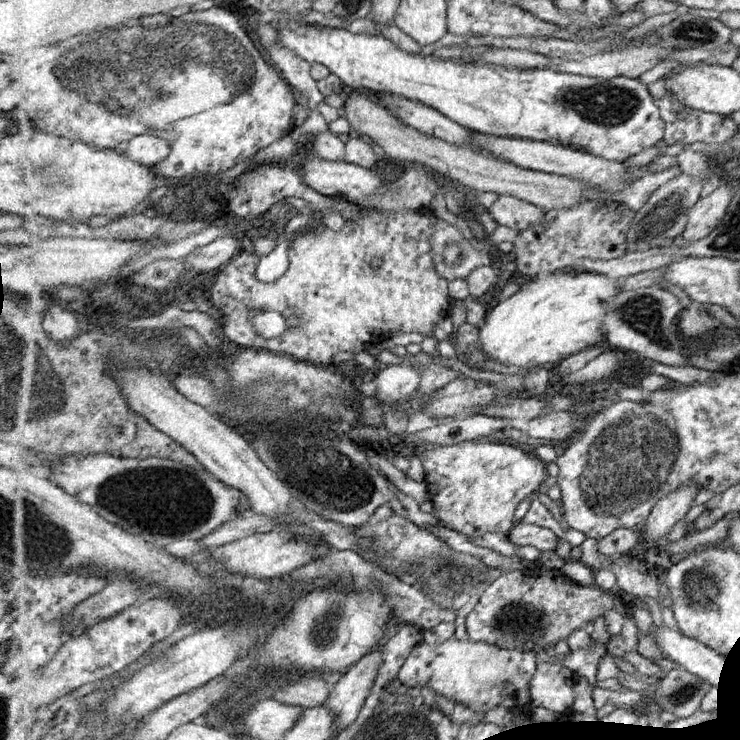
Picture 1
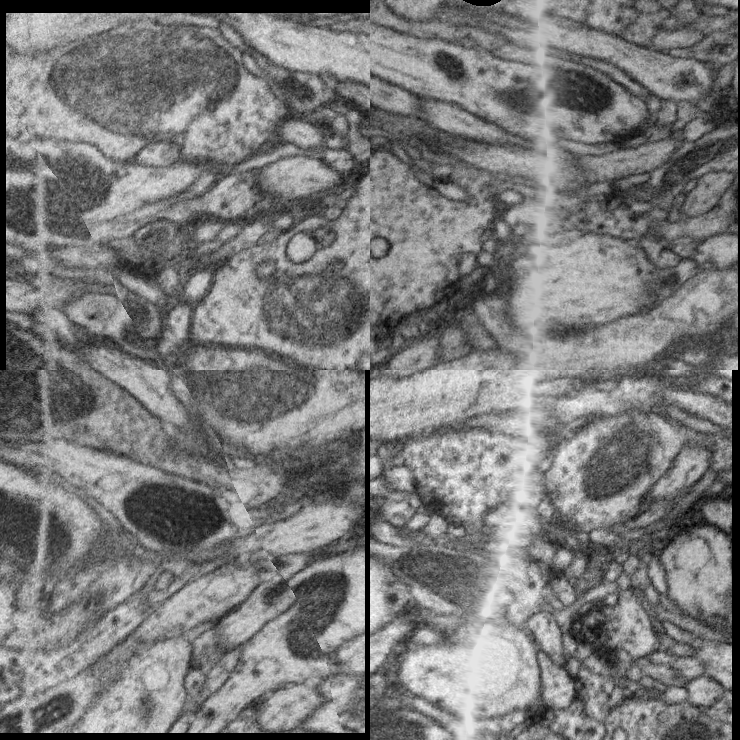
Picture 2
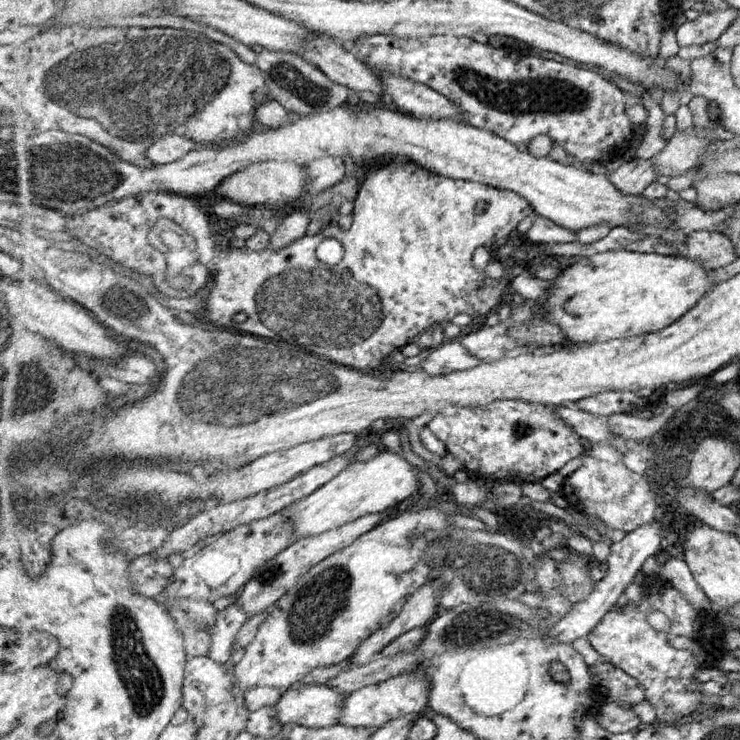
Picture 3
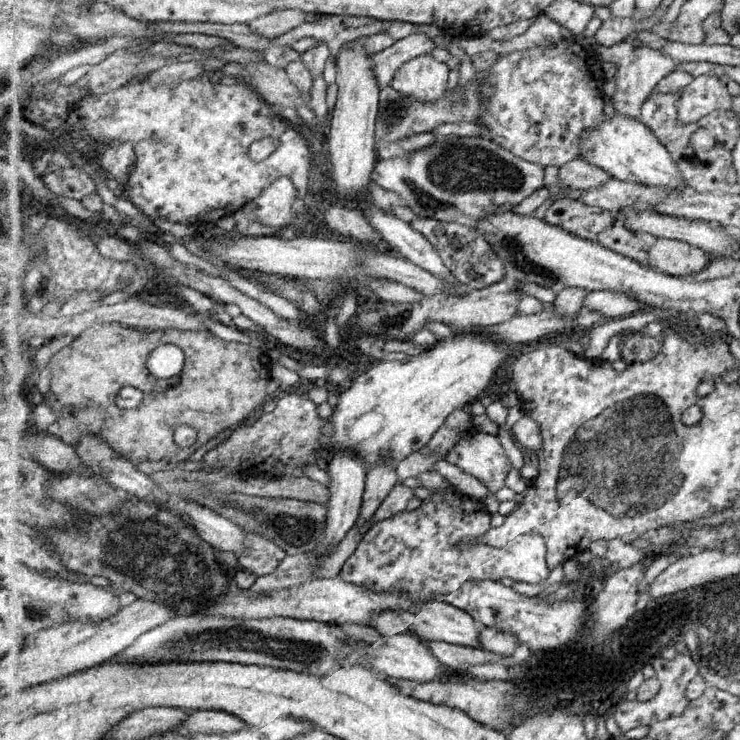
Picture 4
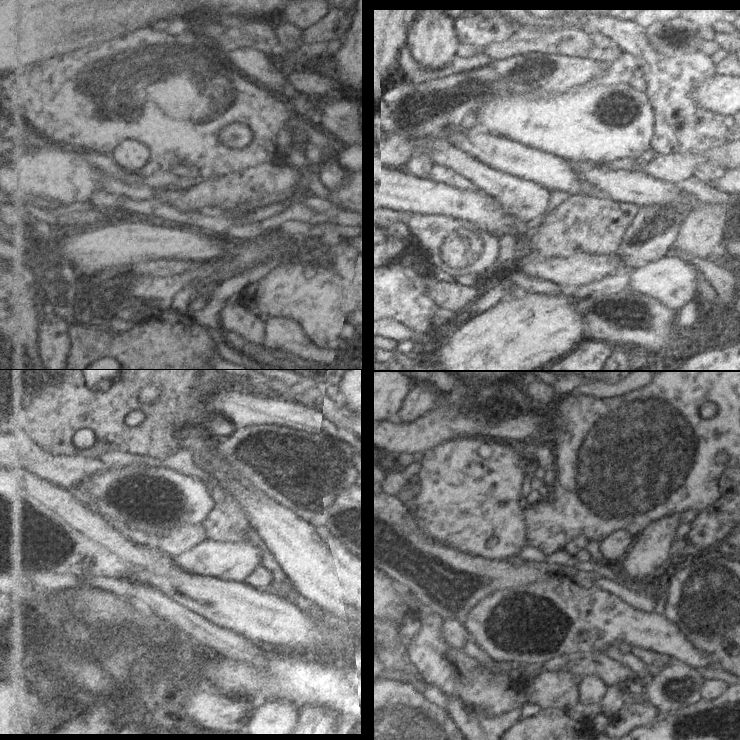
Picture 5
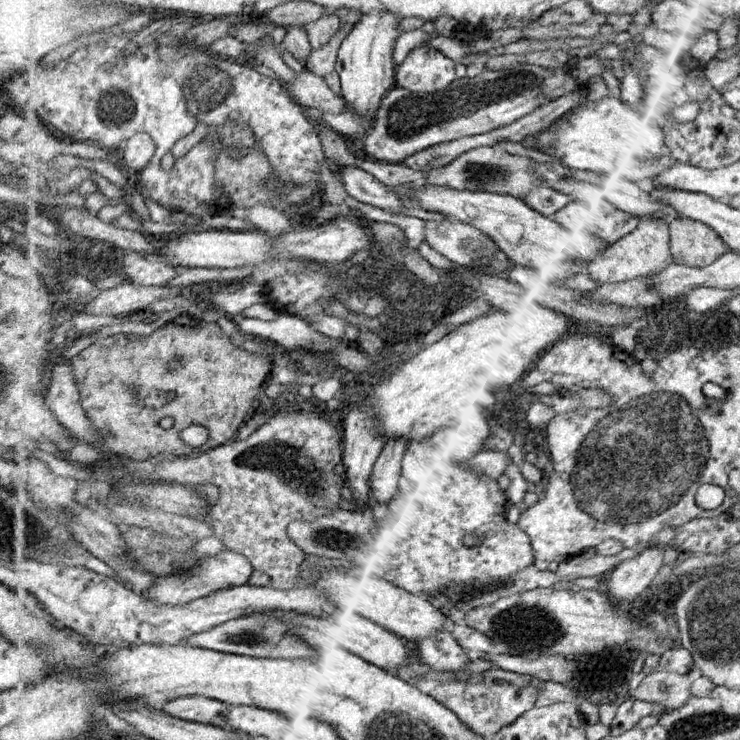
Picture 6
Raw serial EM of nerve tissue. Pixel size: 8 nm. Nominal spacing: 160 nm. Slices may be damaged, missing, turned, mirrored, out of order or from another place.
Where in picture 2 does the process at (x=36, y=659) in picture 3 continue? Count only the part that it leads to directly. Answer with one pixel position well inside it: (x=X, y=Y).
(x=5, y=676)

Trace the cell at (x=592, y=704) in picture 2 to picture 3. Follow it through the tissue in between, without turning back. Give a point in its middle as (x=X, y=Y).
(x=612, y=684)

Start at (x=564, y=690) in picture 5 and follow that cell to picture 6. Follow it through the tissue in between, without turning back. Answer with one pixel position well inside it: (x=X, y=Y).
(x=486, y=707)

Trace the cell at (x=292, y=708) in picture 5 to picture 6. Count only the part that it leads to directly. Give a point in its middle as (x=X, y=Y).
(x=253, y=721)

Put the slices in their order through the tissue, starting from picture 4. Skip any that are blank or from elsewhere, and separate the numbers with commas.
4, 6, 5, 1, 2, 3

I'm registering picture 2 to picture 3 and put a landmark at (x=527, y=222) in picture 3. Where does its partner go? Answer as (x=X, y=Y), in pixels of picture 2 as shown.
(x=524, y=203)

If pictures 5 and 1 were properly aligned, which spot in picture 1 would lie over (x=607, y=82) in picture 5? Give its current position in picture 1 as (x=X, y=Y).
(x=611, y=81)

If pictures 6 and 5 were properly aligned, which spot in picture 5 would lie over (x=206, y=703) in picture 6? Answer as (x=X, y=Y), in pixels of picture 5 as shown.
(x=196, y=705)

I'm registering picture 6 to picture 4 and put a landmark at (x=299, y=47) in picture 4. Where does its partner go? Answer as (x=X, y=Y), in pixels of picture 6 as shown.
(x=306, y=39)

